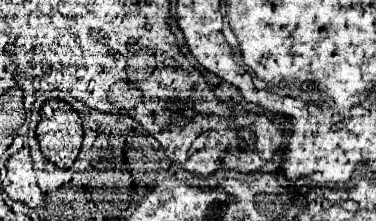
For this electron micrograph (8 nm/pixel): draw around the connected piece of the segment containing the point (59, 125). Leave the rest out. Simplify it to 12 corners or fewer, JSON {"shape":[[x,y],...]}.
{"shape":[[57,98],[41,108],[47,160],[69,168],[83,142],[81,116]]}

